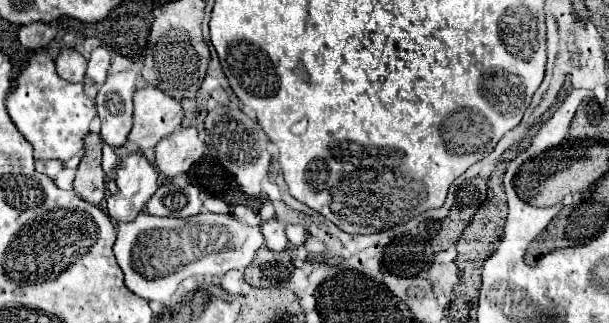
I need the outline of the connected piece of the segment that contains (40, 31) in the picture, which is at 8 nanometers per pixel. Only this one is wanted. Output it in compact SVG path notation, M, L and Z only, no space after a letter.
M32 22L18 30L18 39L26 48L44 48L52 38L56 36L56 30L44 22Z

